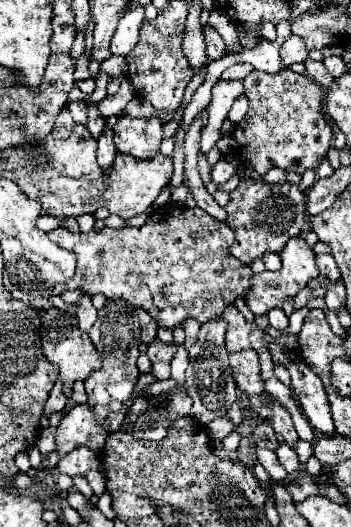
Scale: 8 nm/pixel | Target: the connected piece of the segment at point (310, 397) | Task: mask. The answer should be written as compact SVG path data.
M293 361L287 369L291 373L293 393L301 409L305 411L305 417L309 419L309 423L323 435L333 437L335 423L331 419L331 407L329 407L329 399L327 399L321 379L313 373L309 365L299 363L299 361Z

